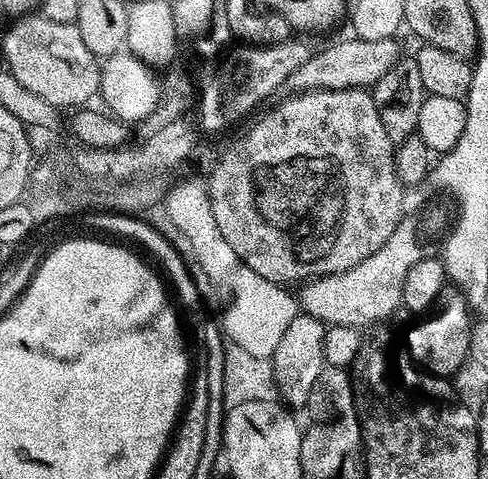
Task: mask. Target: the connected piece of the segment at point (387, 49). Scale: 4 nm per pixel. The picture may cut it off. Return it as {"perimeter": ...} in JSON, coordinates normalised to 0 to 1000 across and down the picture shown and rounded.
{"perimeter":[[[711,75],[699,88],[689,88],[682,96],[672,96],[666,104],[650,102],[637,117],[635,125],[627,125],[627,134],[619,134],[619,142],[605,144],[602,152],[590,163],[586,173],[588,186],[598,196],[623,196],[629,188],[736,188],[740,184],[760,184],[768,171],[783,167],[783,159],[791,159],[791,150],[799,150],[799,142],[807,142],[807,134],[820,127],[824,106],[820,106],[818,86],[811,79],[793,79],[791,84],[742,84],[727,75]]]}

